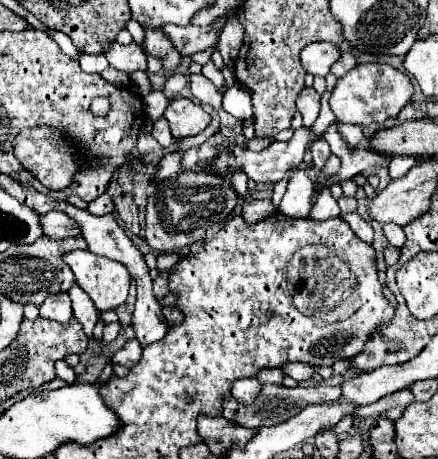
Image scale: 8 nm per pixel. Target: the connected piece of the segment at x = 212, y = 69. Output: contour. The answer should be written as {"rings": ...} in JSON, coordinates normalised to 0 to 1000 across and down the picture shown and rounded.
{"rings":[[[470,135],[470,139],[466,139],[461,161],[466,161],[475,174],[484,174],[489,187],[511,205],[511,166],[507,166],[507,157],[502,157],[484,135]]]}

